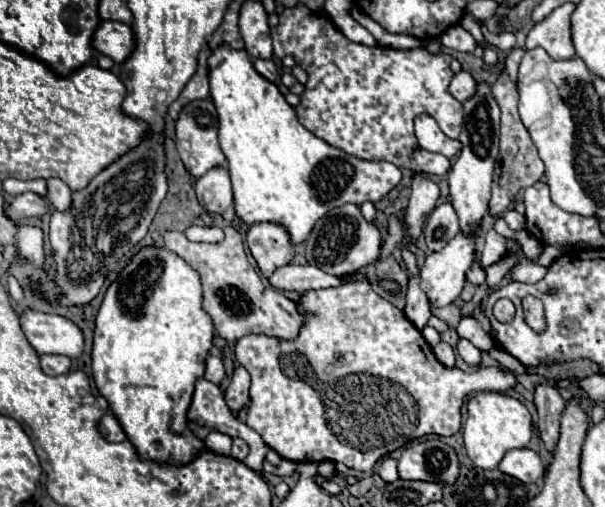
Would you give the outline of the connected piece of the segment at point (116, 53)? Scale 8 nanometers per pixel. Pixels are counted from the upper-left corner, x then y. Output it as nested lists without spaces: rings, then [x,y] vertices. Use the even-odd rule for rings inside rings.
[[[100,21],[92,35],[92,47],[114,63],[122,63],[134,49],[132,27],[120,21]]]

